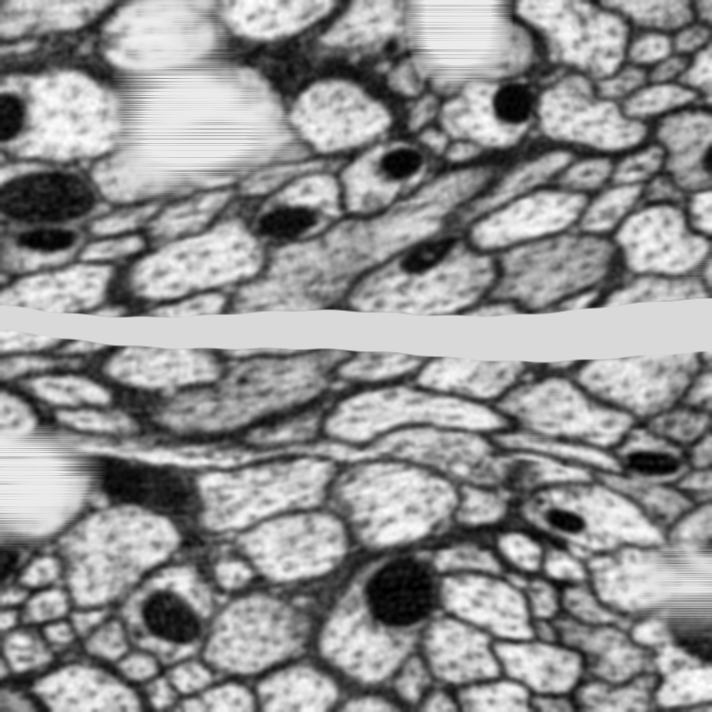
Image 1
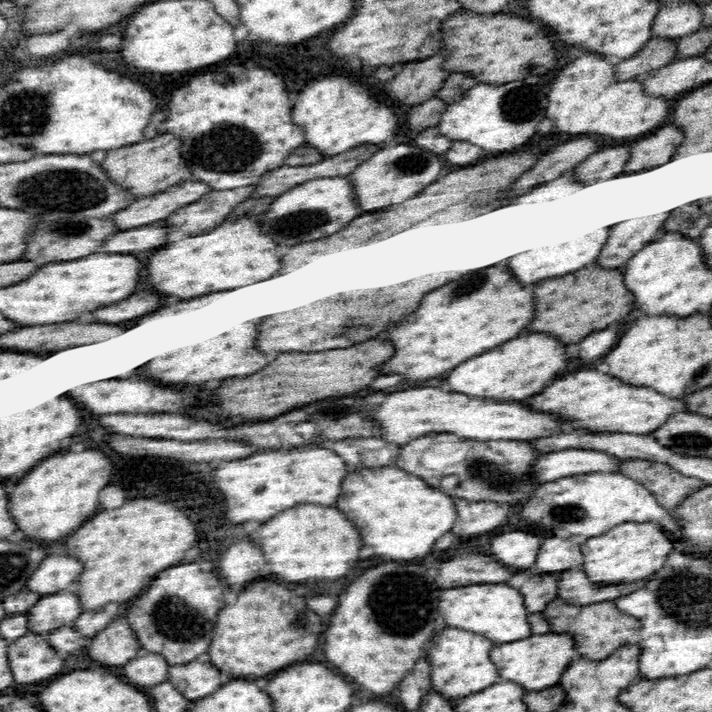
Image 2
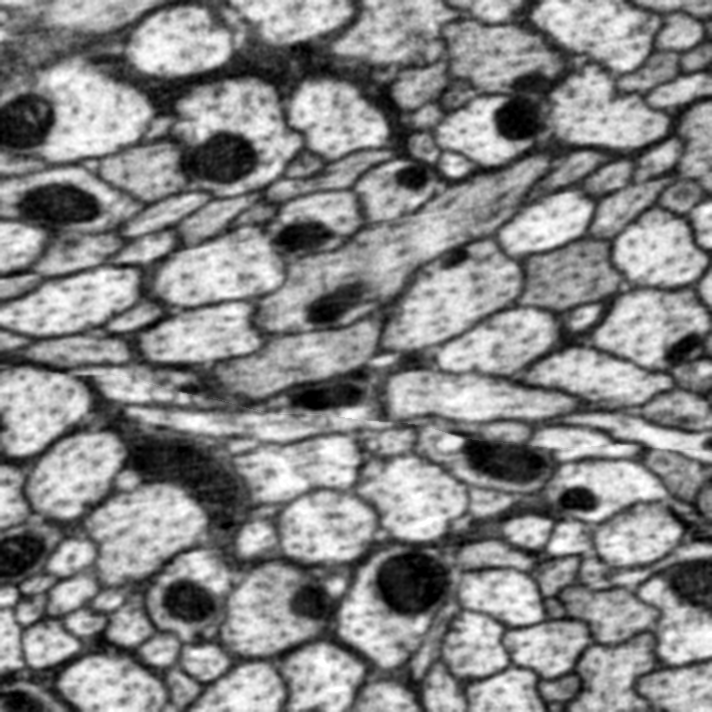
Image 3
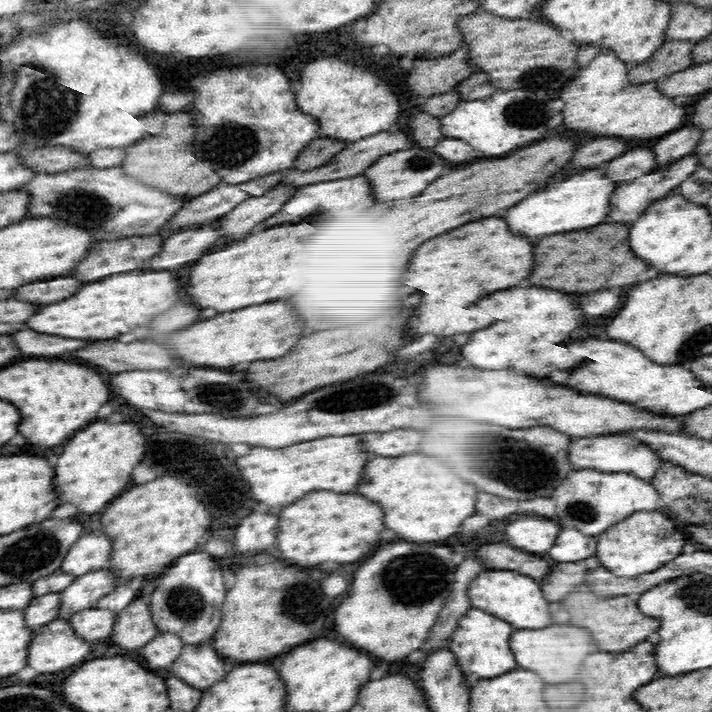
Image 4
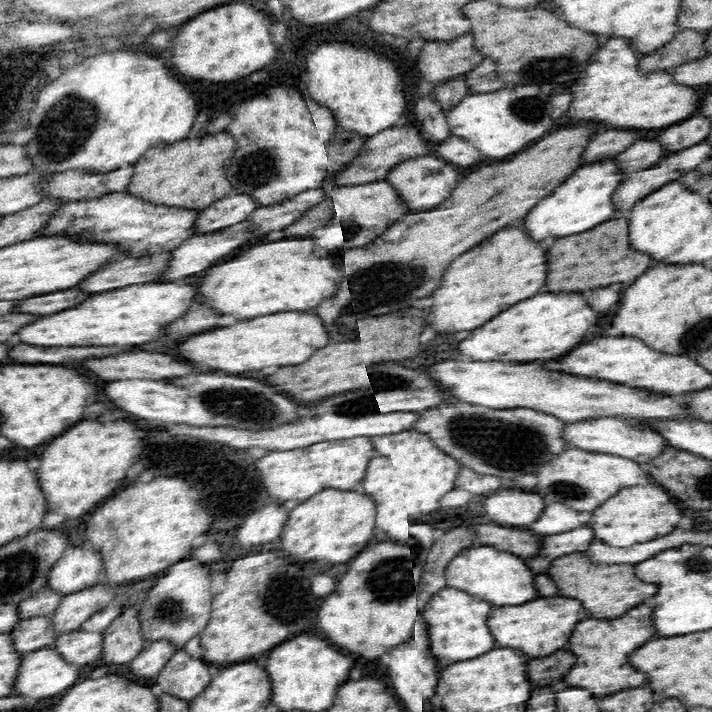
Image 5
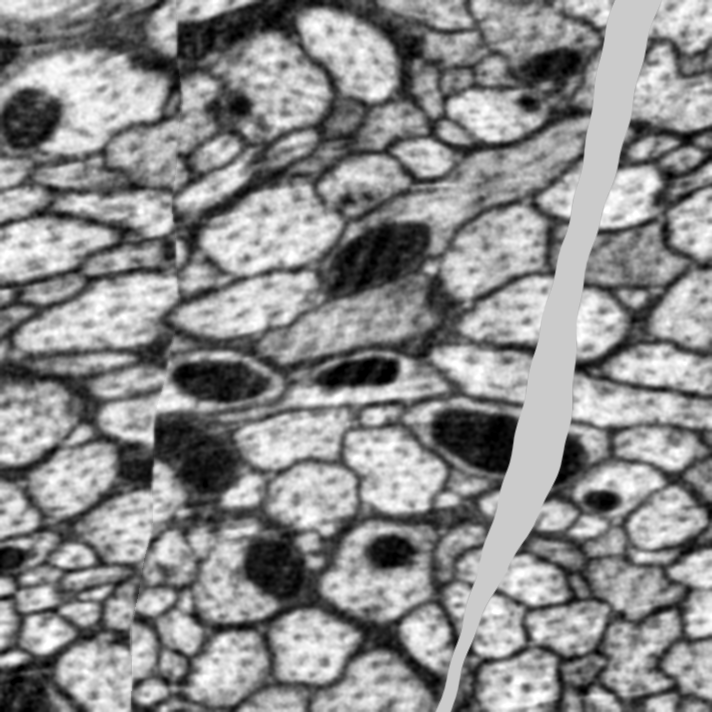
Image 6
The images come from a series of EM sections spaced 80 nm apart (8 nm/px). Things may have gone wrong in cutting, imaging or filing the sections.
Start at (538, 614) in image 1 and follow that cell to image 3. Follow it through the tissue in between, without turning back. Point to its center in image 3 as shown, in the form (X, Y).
(553, 575)

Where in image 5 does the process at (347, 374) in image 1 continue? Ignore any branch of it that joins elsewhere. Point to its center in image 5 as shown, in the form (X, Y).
(505, 270)

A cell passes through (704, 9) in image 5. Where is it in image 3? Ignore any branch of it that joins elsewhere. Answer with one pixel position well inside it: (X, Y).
(681, 33)

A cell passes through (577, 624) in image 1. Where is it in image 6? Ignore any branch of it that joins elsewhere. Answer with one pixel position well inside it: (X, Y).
(638, 592)

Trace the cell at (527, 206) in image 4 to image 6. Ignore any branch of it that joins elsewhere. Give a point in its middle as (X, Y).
(631, 195)

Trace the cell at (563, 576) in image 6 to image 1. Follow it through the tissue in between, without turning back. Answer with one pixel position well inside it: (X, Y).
(491, 604)

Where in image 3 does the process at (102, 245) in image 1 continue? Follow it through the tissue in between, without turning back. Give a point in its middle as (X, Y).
(145, 251)

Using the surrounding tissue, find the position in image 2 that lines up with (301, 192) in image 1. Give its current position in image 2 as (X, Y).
(301, 196)

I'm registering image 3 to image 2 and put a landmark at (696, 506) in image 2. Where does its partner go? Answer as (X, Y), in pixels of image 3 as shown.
(703, 489)

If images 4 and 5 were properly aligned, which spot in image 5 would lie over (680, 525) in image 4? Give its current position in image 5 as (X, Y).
(672, 500)

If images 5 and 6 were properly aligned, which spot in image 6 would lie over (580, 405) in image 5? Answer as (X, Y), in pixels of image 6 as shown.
(610, 413)

